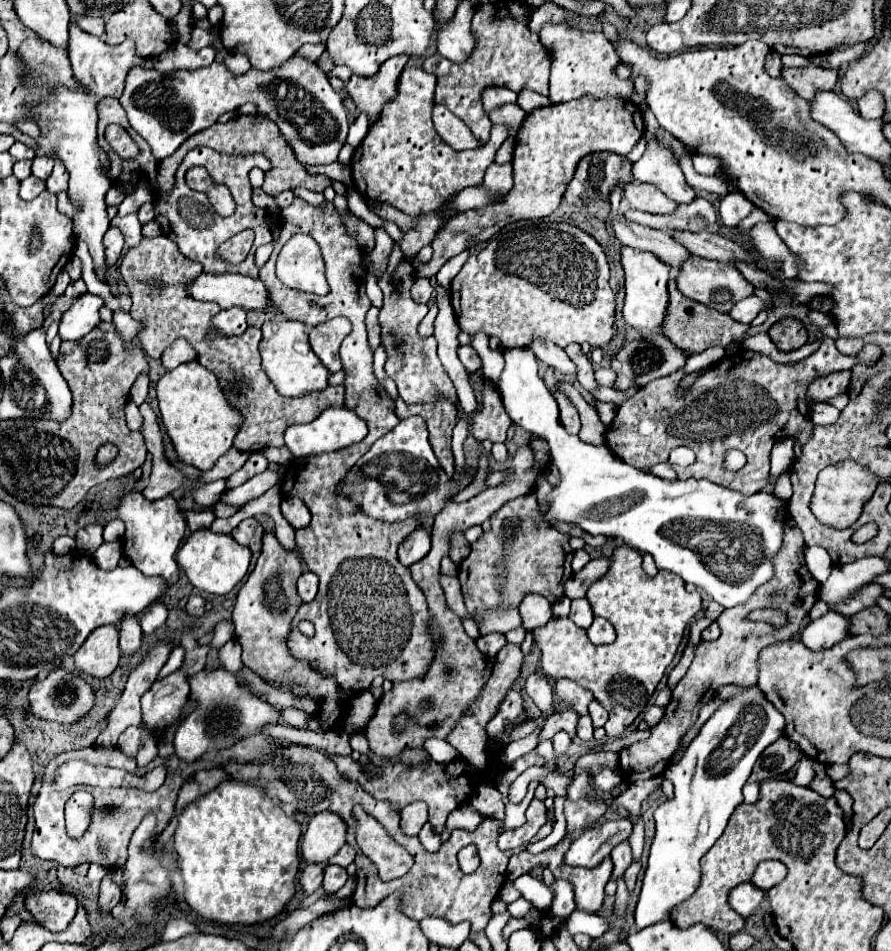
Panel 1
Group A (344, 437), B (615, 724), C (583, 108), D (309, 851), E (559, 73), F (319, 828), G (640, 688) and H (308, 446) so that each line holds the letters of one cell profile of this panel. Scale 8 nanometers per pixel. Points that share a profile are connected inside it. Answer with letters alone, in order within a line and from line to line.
A H
B G
C
D F
E

